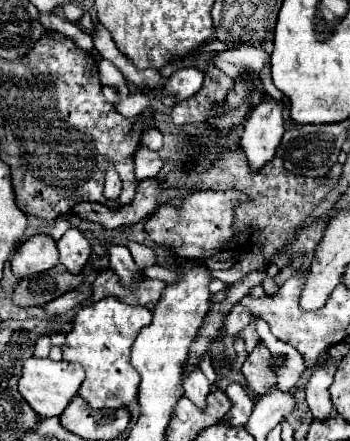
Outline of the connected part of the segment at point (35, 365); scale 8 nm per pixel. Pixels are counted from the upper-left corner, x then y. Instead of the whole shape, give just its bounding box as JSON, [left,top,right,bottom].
[19,357,85,419]

